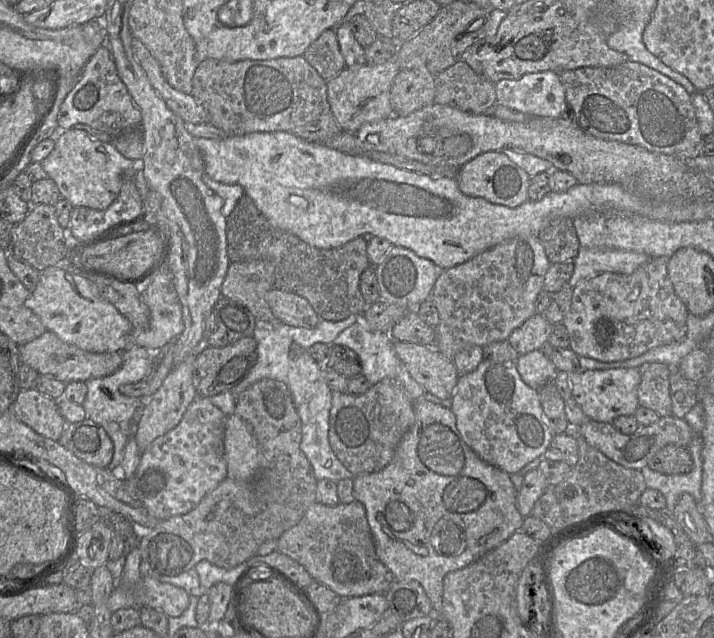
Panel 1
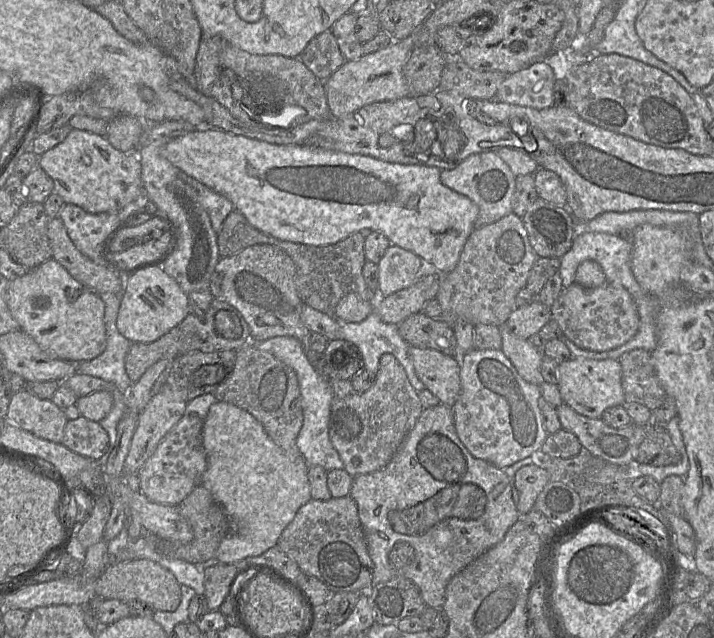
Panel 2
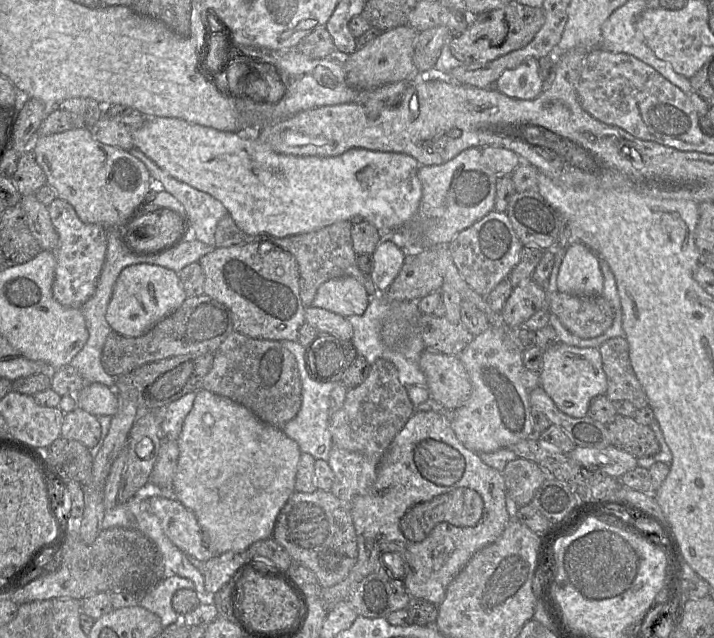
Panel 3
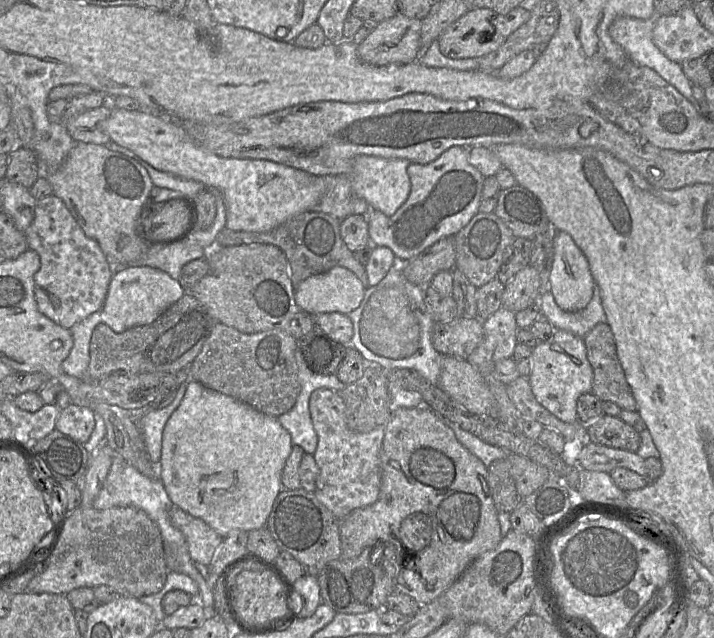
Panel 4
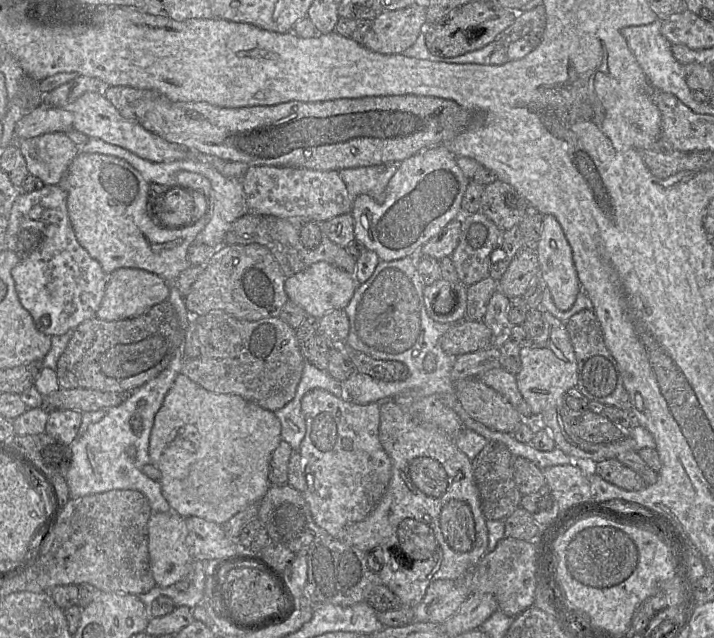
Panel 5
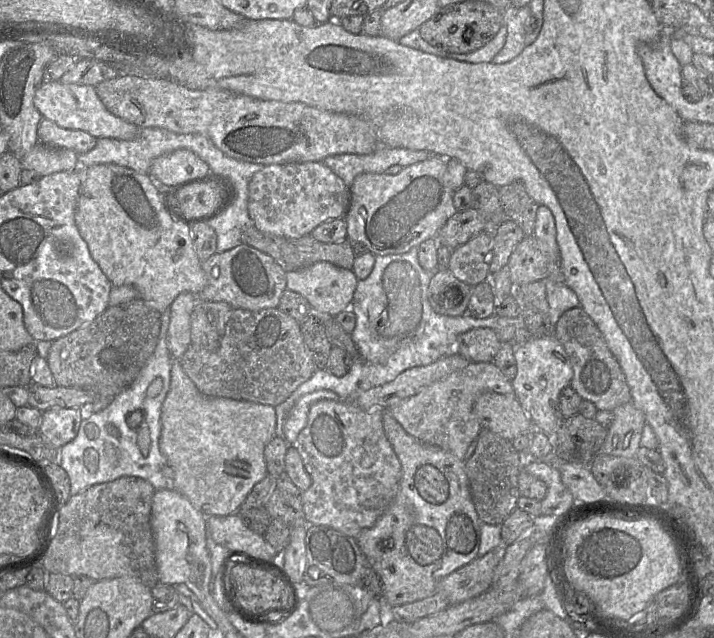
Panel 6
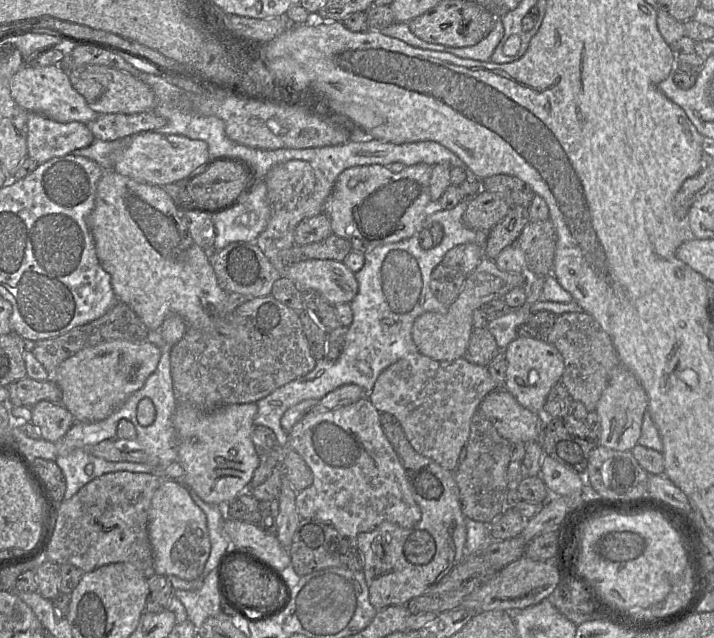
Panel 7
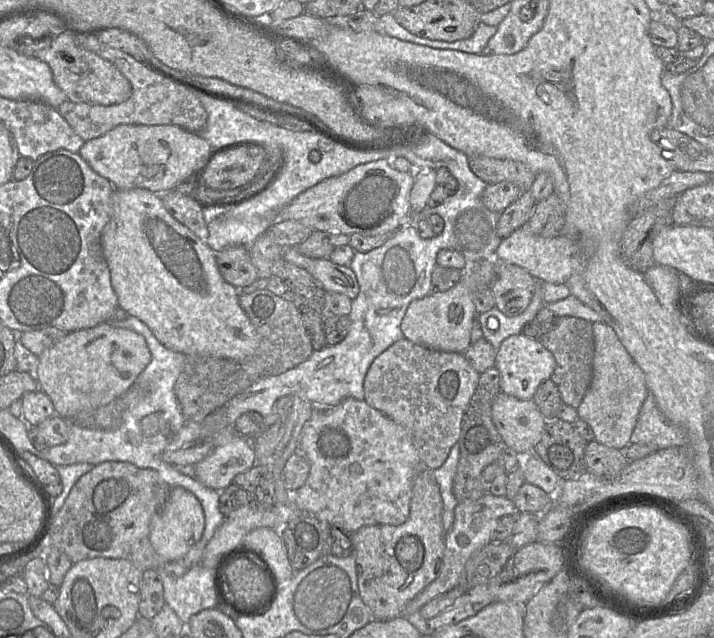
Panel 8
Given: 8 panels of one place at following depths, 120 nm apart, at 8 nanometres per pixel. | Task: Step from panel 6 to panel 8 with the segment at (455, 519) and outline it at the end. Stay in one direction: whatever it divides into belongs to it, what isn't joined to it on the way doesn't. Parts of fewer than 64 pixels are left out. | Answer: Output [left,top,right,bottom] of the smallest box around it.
[354,465,445,620]

